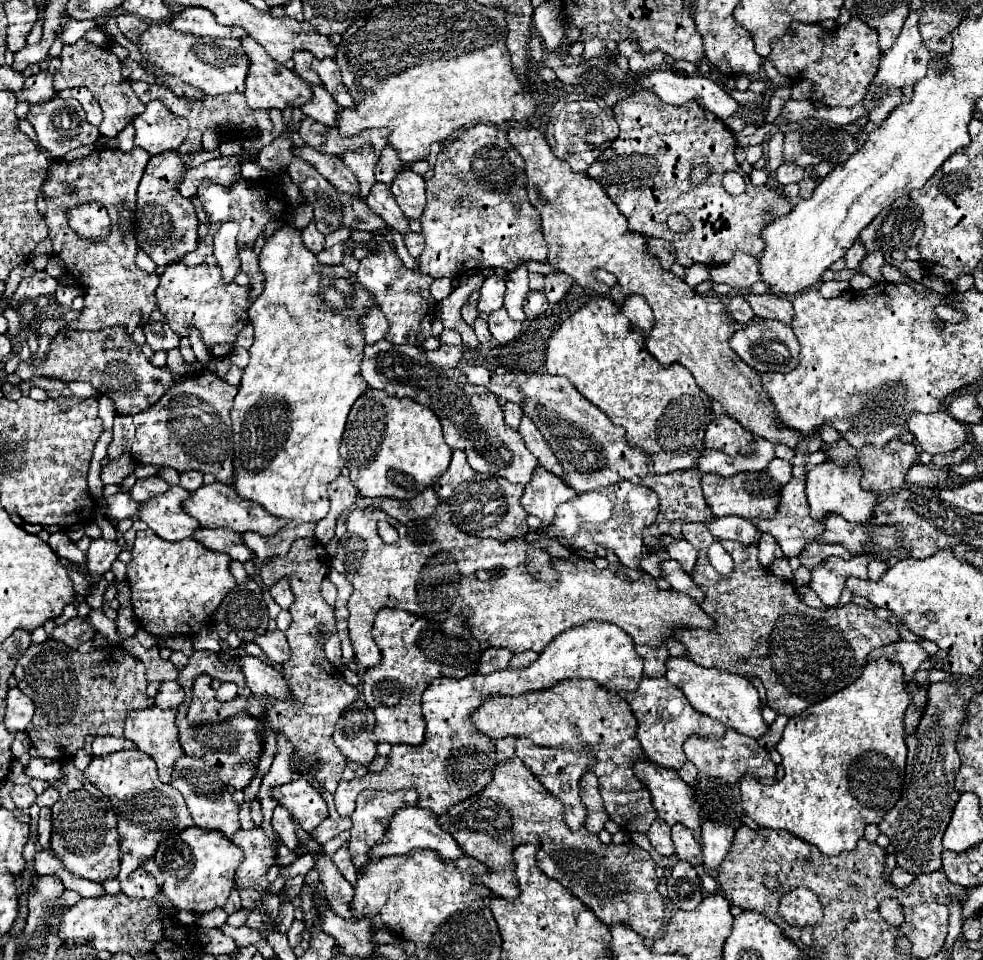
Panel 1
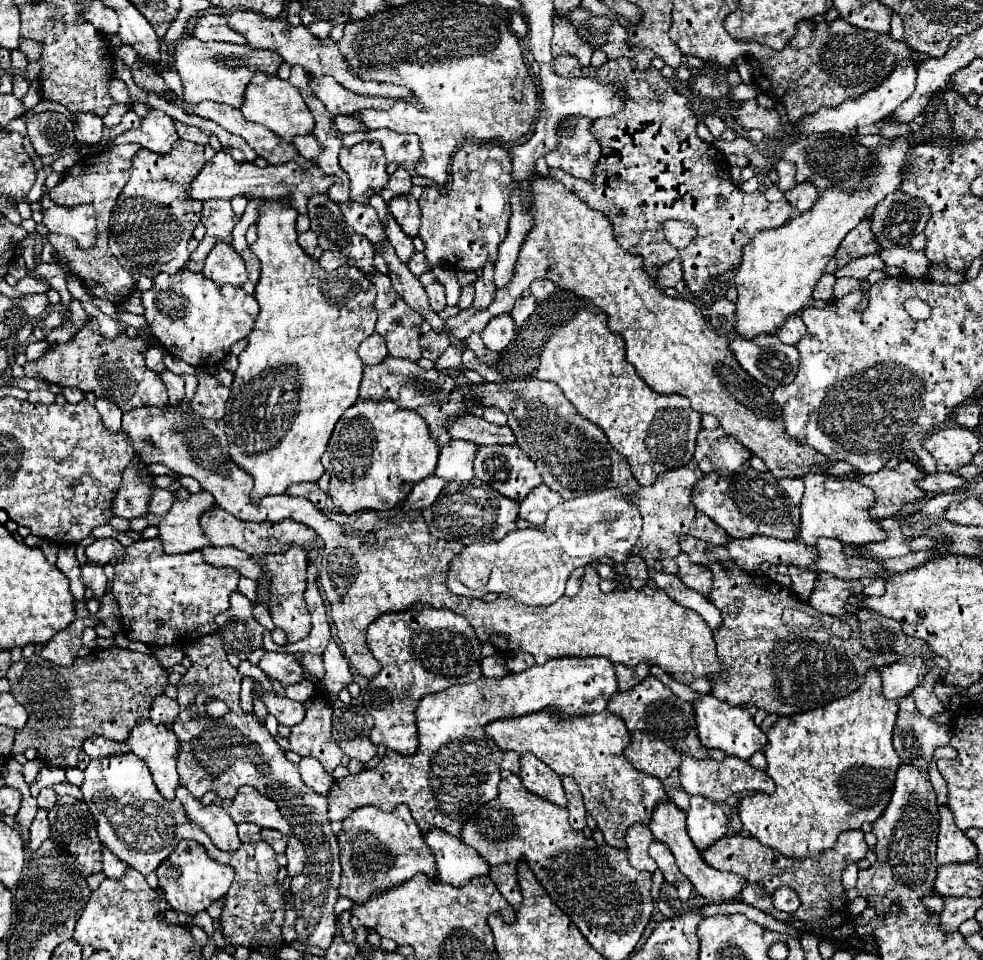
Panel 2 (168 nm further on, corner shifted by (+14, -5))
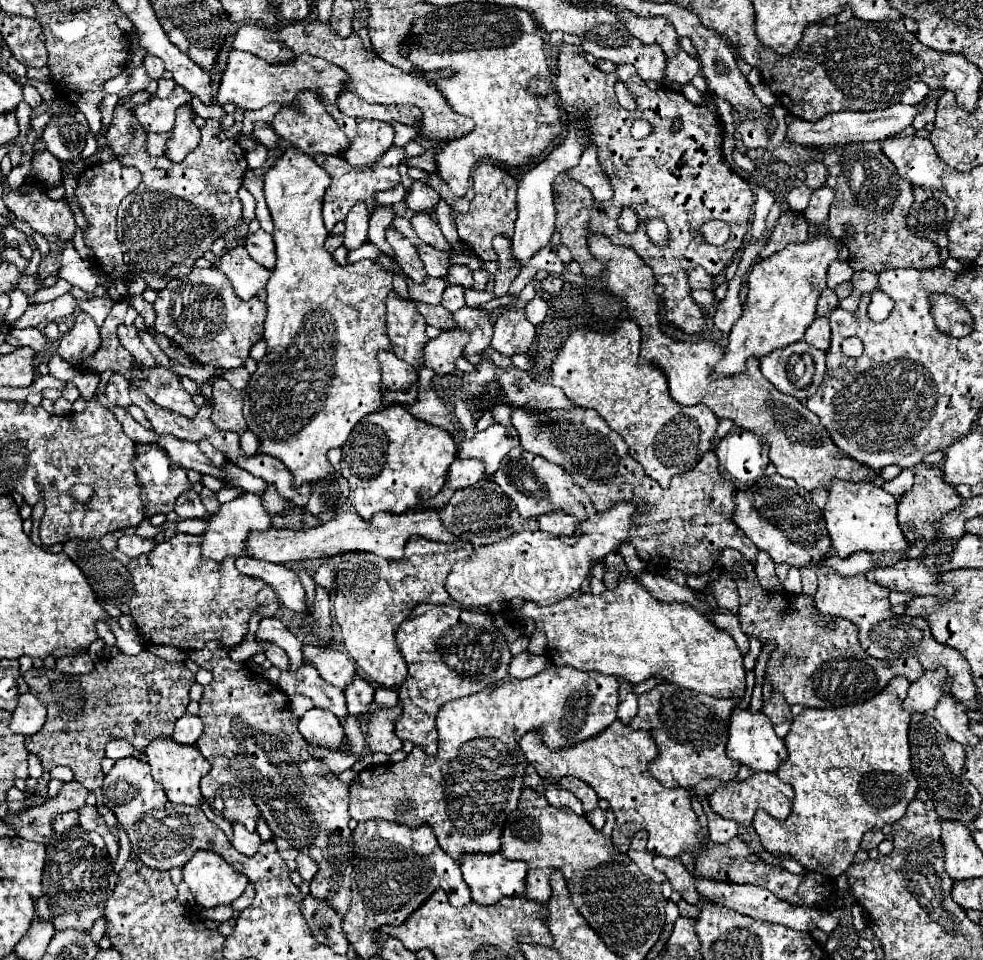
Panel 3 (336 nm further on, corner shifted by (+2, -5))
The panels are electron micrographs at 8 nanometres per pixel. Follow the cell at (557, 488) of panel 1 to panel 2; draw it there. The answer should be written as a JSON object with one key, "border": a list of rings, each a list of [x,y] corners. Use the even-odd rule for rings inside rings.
{"border":[[[545,483],[537,485],[537,489],[533,489],[525,501],[521,501],[519,507],[519,519],[525,519],[533,525],[541,525],[547,517],[547,511],[555,505],[559,505],[563,501],[563,497],[559,493],[553,493]]]}

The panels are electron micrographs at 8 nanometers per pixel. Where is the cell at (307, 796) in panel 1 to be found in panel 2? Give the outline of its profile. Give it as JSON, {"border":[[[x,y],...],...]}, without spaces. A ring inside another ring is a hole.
{"border":[[[245,785],[237,791],[229,815],[235,823],[247,821],[247,823],[255,823],[259,827],[277,829],[283,835],[293,833],[293,827],[285,821],[285,817],[281,817],[277,803],[273,799],[269,799],[267,795],[261,795],[259,791],[251,789],[249,785]]]}

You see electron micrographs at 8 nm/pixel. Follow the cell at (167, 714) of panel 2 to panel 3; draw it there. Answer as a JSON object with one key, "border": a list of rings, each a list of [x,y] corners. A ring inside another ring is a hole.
{"border":[[[185,713],[177,723],[175,723],[175,731],[173,731],[173,741],[181,743],[181,745],[195,745],[197,739],[203,733],[203,723],[199,717]]]}

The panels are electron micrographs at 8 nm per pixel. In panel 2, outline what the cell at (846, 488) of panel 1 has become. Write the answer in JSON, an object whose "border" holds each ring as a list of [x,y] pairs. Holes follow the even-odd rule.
{"border":[[[807,473],[803,477],[805,493],[801,499],[801,539],[815,545],[819,537],[833,537],[851,545],[867,545],[883,541],[885,533],[877,521],[869,517],[869,507],[875,503],[873,491],[853,479],[837,479],[827,473]]]}

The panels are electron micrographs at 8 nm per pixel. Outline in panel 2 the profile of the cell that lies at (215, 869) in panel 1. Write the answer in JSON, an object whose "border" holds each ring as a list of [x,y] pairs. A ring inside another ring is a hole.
{"border":[[[183,839],[175,849],[173,855],[169,855],[155,871],[157,879],[159,879],[159,889],[167,895],[169,905],[175,911],[183,911],[187,915],[195,915],[199,911],[209,909],[209,905],[217,899],[221,899],[231,883],[233,883],[233,867],[229,865],[221,865],[217,861],[213,861],[207,853],[207,849],[195,841],[187,841]]]}

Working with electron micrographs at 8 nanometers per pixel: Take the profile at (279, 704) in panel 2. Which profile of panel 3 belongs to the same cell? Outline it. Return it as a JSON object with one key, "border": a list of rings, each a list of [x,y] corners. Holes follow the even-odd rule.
{"border":[[[317,707],[307,711],[307,717],[299,719],[299,733],[307,743],[331,751],[337,751],[345,741],[345,729],[341,727],[339,719]]]}

